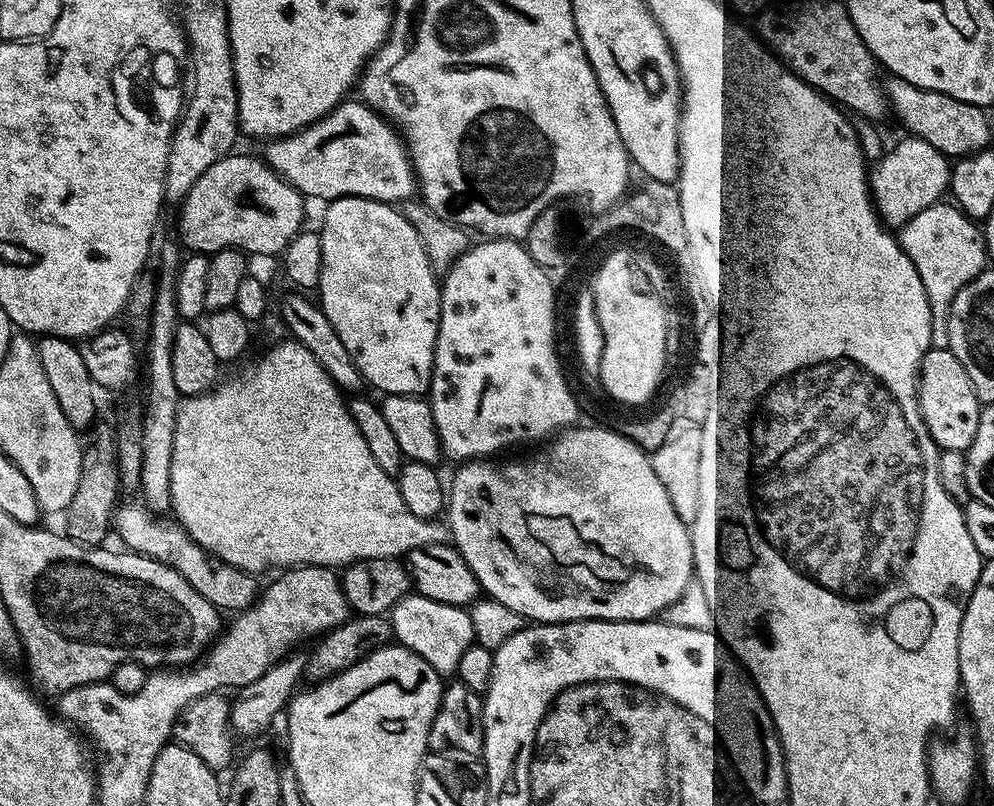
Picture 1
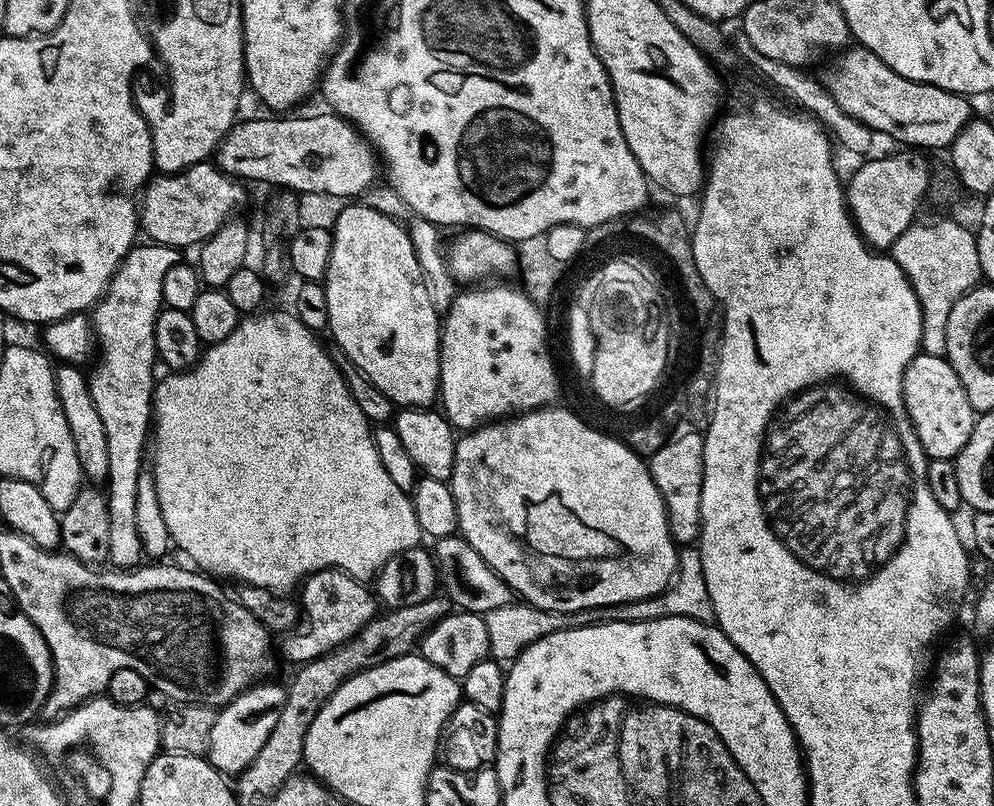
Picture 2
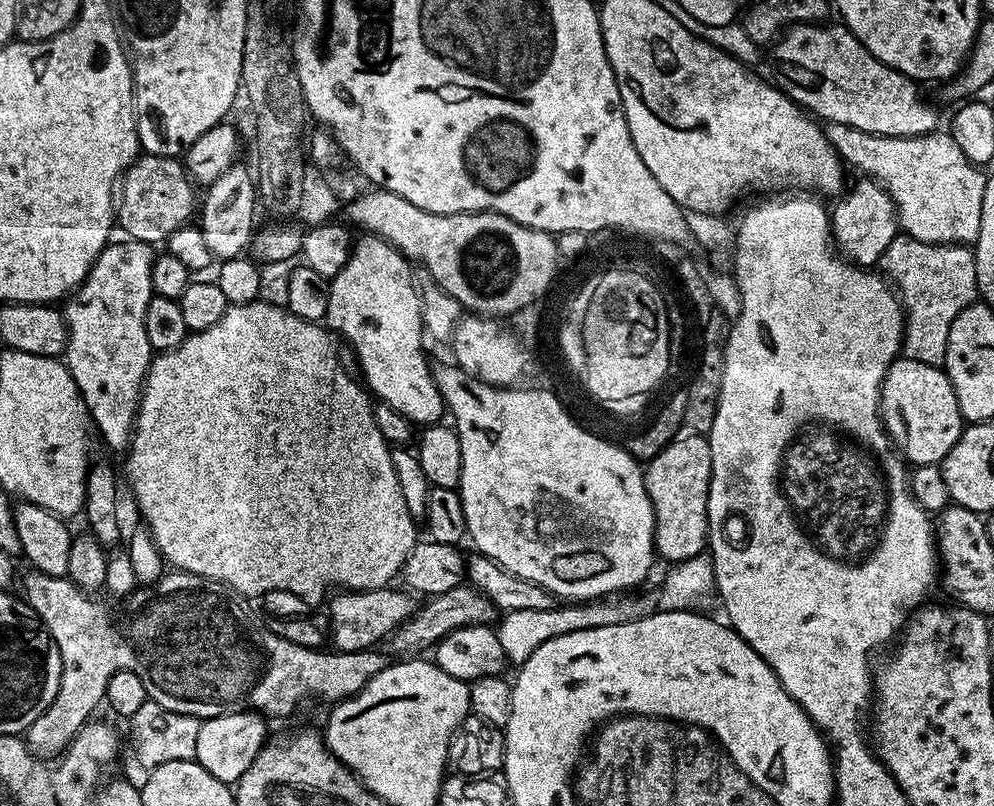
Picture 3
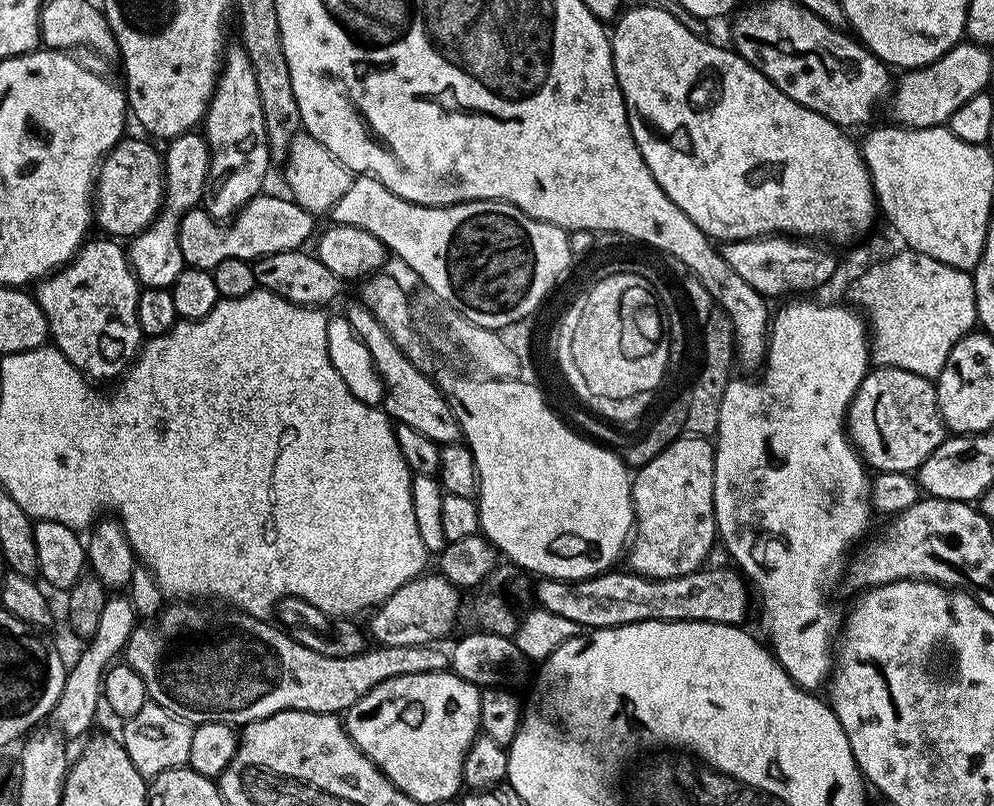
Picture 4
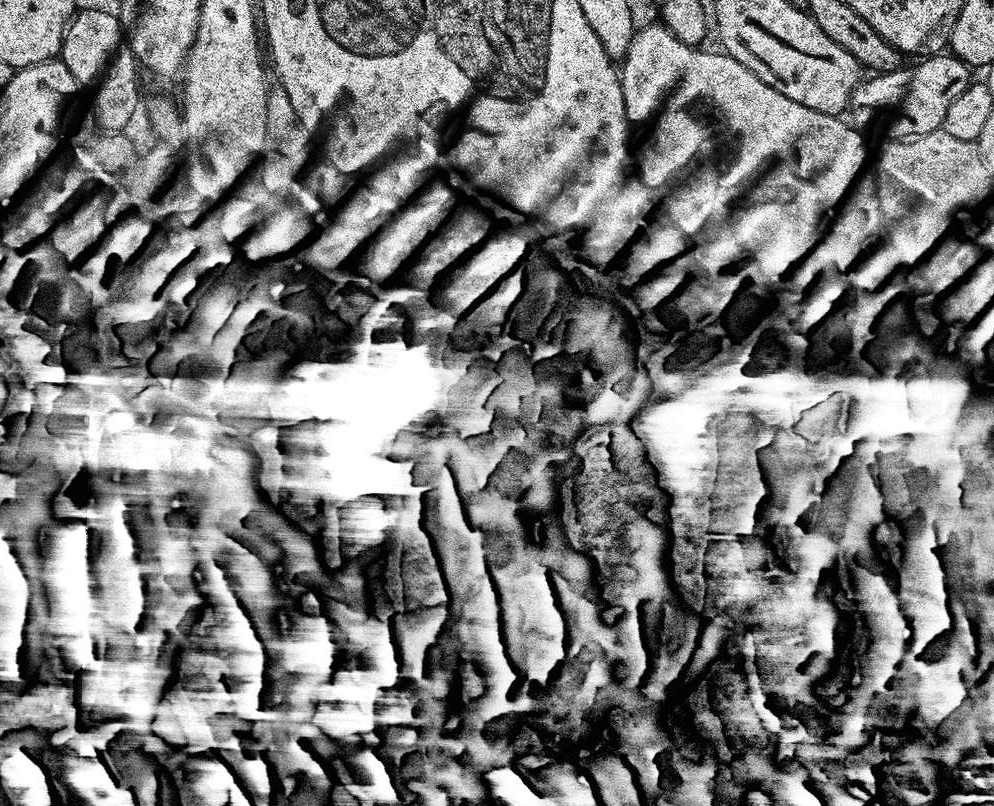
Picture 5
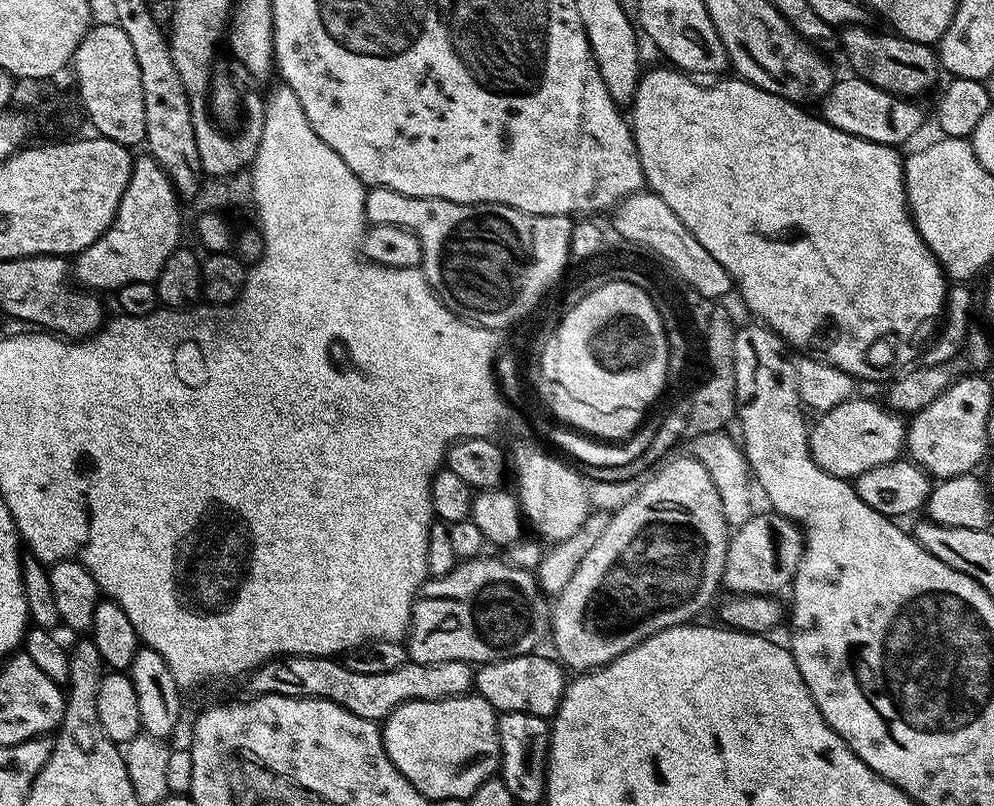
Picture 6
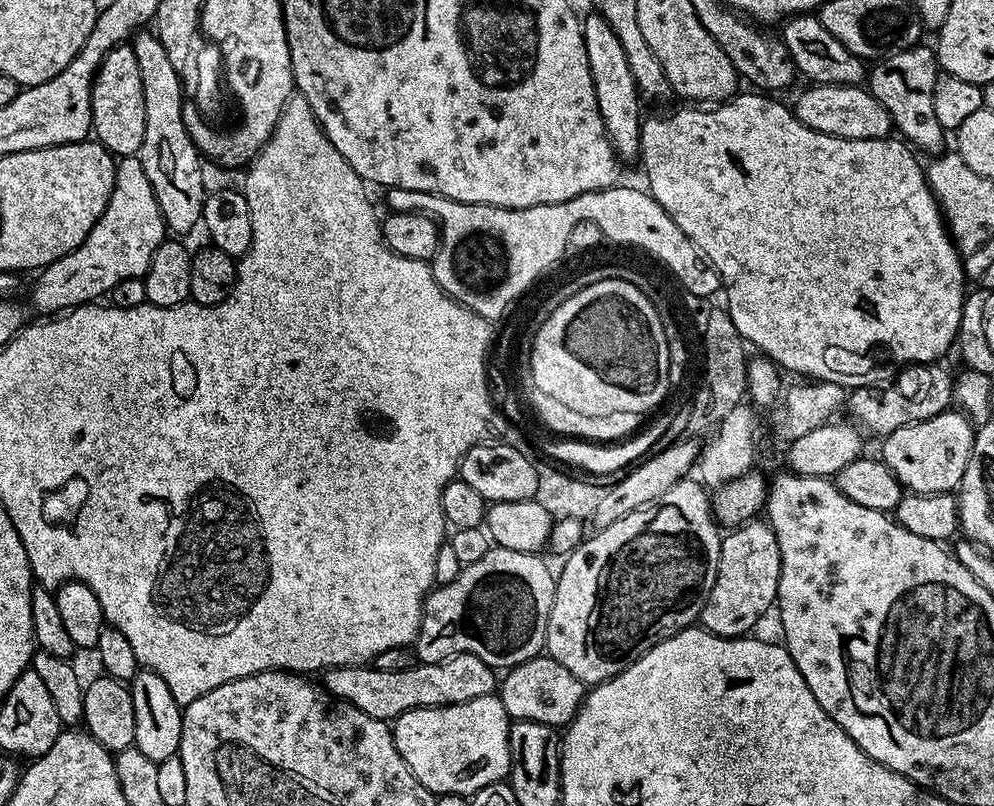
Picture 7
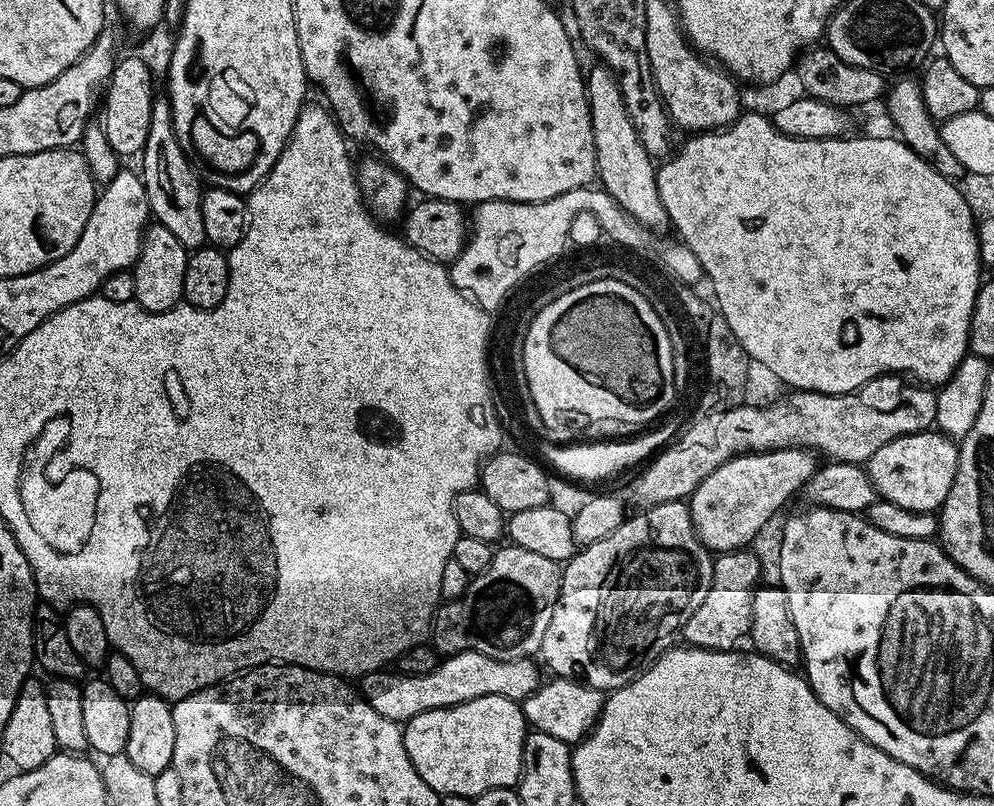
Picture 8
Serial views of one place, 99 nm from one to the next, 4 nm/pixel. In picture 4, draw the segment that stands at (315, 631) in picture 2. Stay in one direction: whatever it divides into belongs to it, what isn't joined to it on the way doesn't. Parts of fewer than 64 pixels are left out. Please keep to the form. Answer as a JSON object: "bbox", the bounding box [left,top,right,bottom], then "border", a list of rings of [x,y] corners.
{"bbox":[367,574,462,646],"border":[[[421,574],[416,579],[398,586],[390,598],[377,604],[371,613],[367,631],[380,646],[431,645],[440,642],[444,635],[456,624],[456,615],[462,612],[462,592],[439,574]]]}

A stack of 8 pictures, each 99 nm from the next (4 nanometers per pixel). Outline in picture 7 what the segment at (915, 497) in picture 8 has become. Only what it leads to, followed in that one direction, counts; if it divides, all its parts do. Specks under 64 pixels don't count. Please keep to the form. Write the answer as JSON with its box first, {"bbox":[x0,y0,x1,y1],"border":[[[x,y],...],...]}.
{"bbox":[882,410,975,494],"border":[[[949,410],[917,424],[902,426],[902,430],[883,437],[882,459],[894,478],[898,478],[901,489],[922,494],[955,493],[962,474],[966,474],[966,462],[970,462],[975,437],[972,421],[959,410]]]}

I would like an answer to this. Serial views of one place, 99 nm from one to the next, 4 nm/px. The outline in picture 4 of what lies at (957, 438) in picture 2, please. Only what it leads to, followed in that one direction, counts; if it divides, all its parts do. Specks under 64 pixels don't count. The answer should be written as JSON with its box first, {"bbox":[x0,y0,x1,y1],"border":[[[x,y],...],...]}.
{"bbox":[846,366,946,473],"border":[[[879,366],[873,367],[860,383],[848,408],[846,427],[861,461],[869,469],[876,468],[877,473],[915,473],[946,438],[935,383],[910,374],[910,370]]]}

